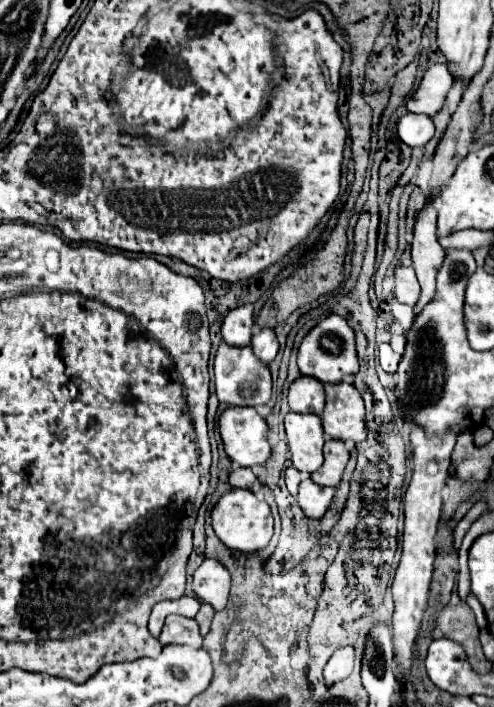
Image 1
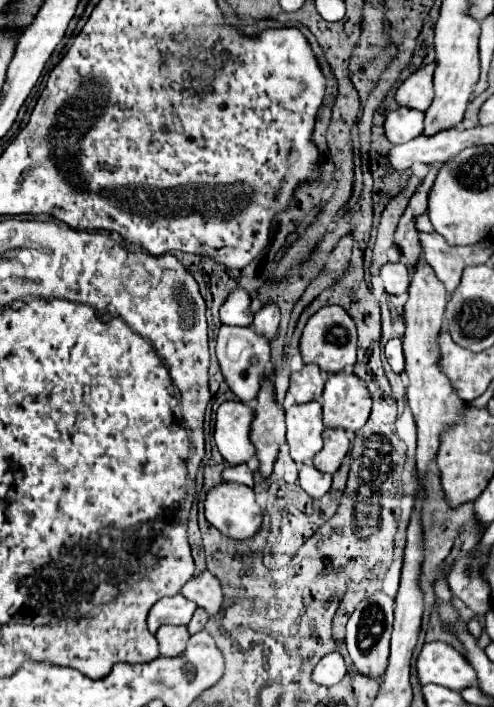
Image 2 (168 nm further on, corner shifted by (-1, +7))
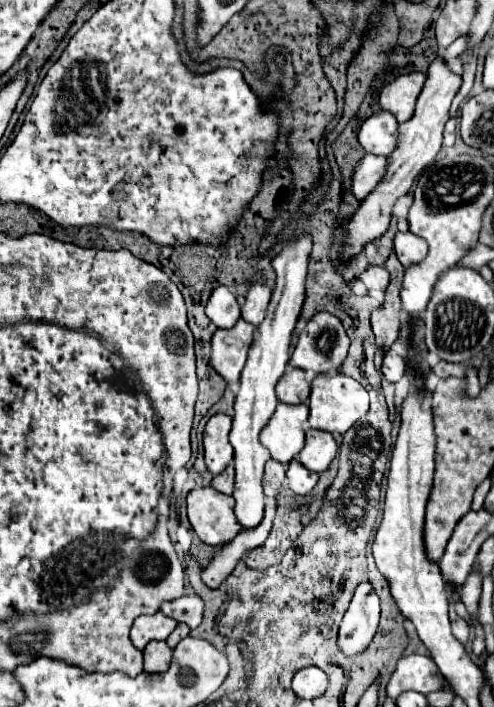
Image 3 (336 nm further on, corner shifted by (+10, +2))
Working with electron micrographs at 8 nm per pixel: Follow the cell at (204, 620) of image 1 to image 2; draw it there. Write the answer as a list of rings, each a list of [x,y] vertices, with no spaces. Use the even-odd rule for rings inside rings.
[[[196,609],[196,611],[194,611],[192,621],[188,623],[188,633],[190,633],[190,635],[194,635],[196,631],[202,631],[202,629],[204,629],[204,625],[206,625],[206,621],[208,621],[208,613],[206,613],[204,609]]]

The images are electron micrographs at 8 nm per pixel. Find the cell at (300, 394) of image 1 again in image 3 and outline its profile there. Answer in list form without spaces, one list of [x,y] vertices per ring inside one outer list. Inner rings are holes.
[[[289,370],[277,384],[277,398],[283,404],[305,404],[311,394],[311,382],[303,370]]]

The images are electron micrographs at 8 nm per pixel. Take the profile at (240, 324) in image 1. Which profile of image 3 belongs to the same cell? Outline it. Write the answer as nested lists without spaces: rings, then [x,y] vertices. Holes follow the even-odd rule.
[[[227,286],[215,288],[207,302],[205,314],[217,328],[233,328],[237,324],[237,320],[241,318],[239,304],[237,304],[233,290]]]

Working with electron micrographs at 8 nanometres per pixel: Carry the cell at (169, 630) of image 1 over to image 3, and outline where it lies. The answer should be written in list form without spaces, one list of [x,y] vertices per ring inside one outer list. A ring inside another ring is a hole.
[[[151,640],[145,650],[145,672],[165,672],[171,664],[173,650],[167,646],[165,640]]]

